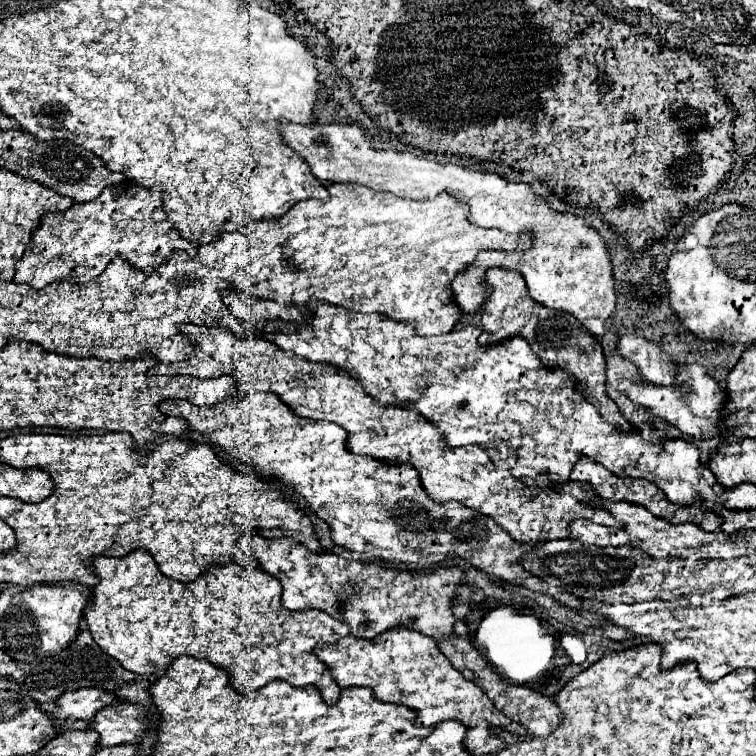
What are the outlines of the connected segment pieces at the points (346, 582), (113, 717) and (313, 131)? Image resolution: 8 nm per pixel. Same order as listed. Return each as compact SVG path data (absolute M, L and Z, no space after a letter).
M259 532L245 534L245 540L249 542L249 550L257 560L261 562L263 570L275 576L281 586L283 586L283 606L287 610L323 610L329 616L349 622L351 624L351 634L357 638L371 640L387 630L393 630L397 626L413 628L425 636L431 636L435 642L447 640L455 636L455 614L453 614L453 600L455 592L461 584L465 584L465 574L459 568L443 568L443 570L433 570L433 572L415 572L415 570L391 570L381 564L373 562L359 562L359 560L345 560L343 556L323 552L321 556L315 556L303 544L291 540L291 538L279 538L279 540L267 540L259 536Z
M115 700L95 714L89 728L99 734L99 746L137 744L145 732L143 710L137 704Z
M285 124L281 128L281 136L287 146L291 146L295 152L299 152L307 164L311 166L311 172L321 180L321 182L355 182L369 186L373 190L385 190L395 196L403 198L413 198L413 200L425 200L431 196L437 196L441 192L447 192L451 196L457 196L459 200L467 202L471 208L471 222L477 226L491 226L499 228L503 232L523 232L529 230L533 232L535 244L527 252L483 252L479 254L479 260L471 264L463 276L453 284L455 300L463 308L465 314L475 314L481 310L485 298L487 298L487 284L485 284L485 272L489 268L505 268L505 270L519 270L527 282L529 296L537 300L539 304L547 308L557 308L571 312L591 334L601 336L603 334L603 324L607 318L613 314L617 296L615 296L615 280L613 280L613 266L611 266L611 256L607 250L607 244L603 242L601 234L591 228L585 218L573 216L569 212L557 212L553 210L547 200L531 190L529 184L525 182L509 182L501 178L495 172L489 170L471 170L463 168L457 164L439 164L435 160L425 160L419 158L411 152L395 152L395 150L373 150L367 142L367 138L361 134L361 130L355 124L313 124L313 126L301 126L301 124Z

